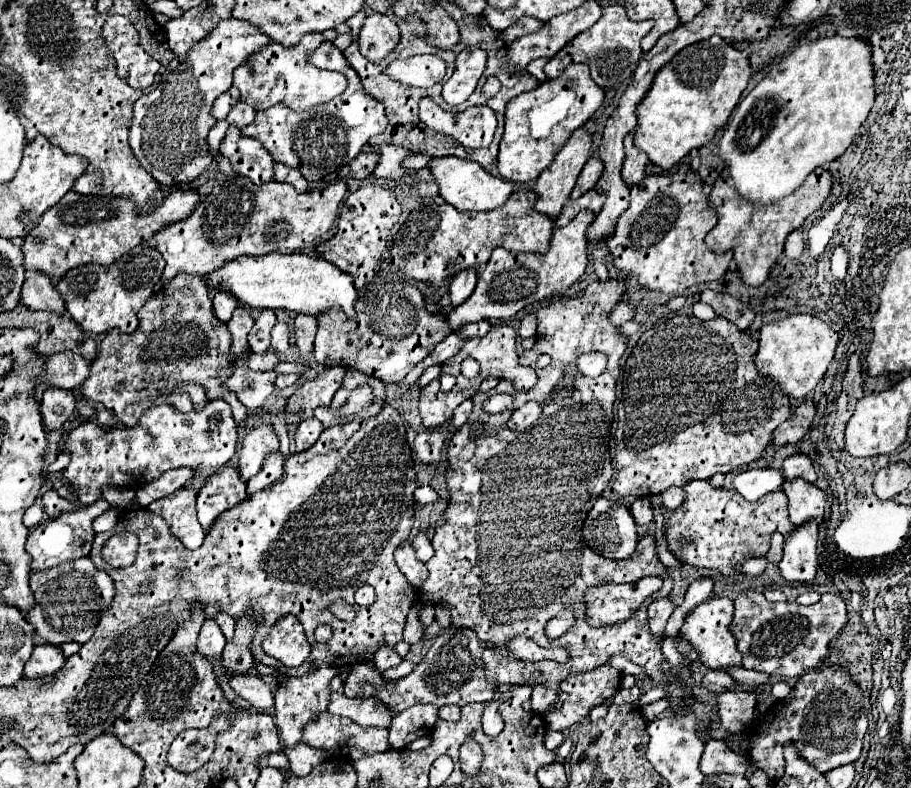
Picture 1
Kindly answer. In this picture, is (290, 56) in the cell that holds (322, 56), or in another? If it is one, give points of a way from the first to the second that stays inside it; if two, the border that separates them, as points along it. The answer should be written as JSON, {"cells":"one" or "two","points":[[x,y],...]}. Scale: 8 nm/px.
{"cells":"two","points":[[346,88],[347,80],[342,73],[318,69],[318,67],[308,62],[309,53],[312,53],[317,47],[321,46],[321,43],[326,41]]}

